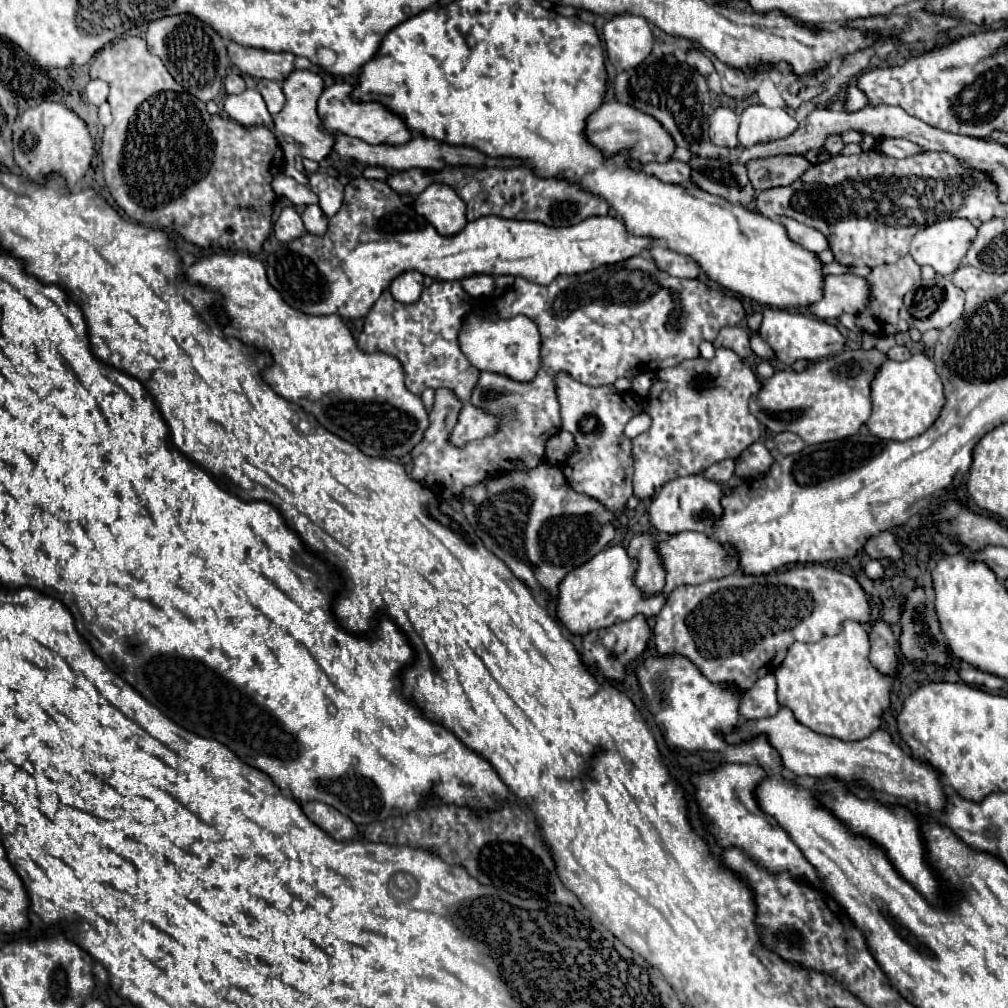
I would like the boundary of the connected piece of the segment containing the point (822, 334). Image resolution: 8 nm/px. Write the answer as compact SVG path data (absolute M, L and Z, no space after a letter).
M766 309L764 321L762 321L762 327L758 329L758 333L772 347L774 357L778 361L782 361L784 365L794 365L800 359L816 361L816 359L832 357L838 351L842 351L842 347L846 343L846 339L842 337L842 333L838 331L836 326L821 319L814 319L810 315L790 313L784 309Z

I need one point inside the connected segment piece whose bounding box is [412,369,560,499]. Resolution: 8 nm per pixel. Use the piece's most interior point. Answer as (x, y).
(529, 414)

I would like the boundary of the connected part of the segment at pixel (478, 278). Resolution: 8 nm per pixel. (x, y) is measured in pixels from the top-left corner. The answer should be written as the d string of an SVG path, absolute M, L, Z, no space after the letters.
M472 275L472 277L462 279L460 283L462 283L462 289L470 297L484 297L494 291L494 277L492 275Z

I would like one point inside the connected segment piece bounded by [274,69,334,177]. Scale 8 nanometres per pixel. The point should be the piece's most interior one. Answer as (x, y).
(299, 130)

